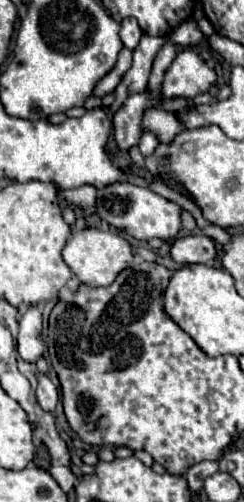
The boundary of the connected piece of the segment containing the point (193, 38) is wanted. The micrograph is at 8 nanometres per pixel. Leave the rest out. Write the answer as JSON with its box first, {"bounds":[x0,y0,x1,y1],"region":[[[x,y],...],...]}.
{"bounds":[170,20,202,46],"region":[[[188,20],[184,22],[182,26],[178,26],[172,34],[170,34],[170,40],[178,46],[194,46],[194,44],[200,44],[202,42],[202,32],[198,28],[198,24],[194,20]]]}

